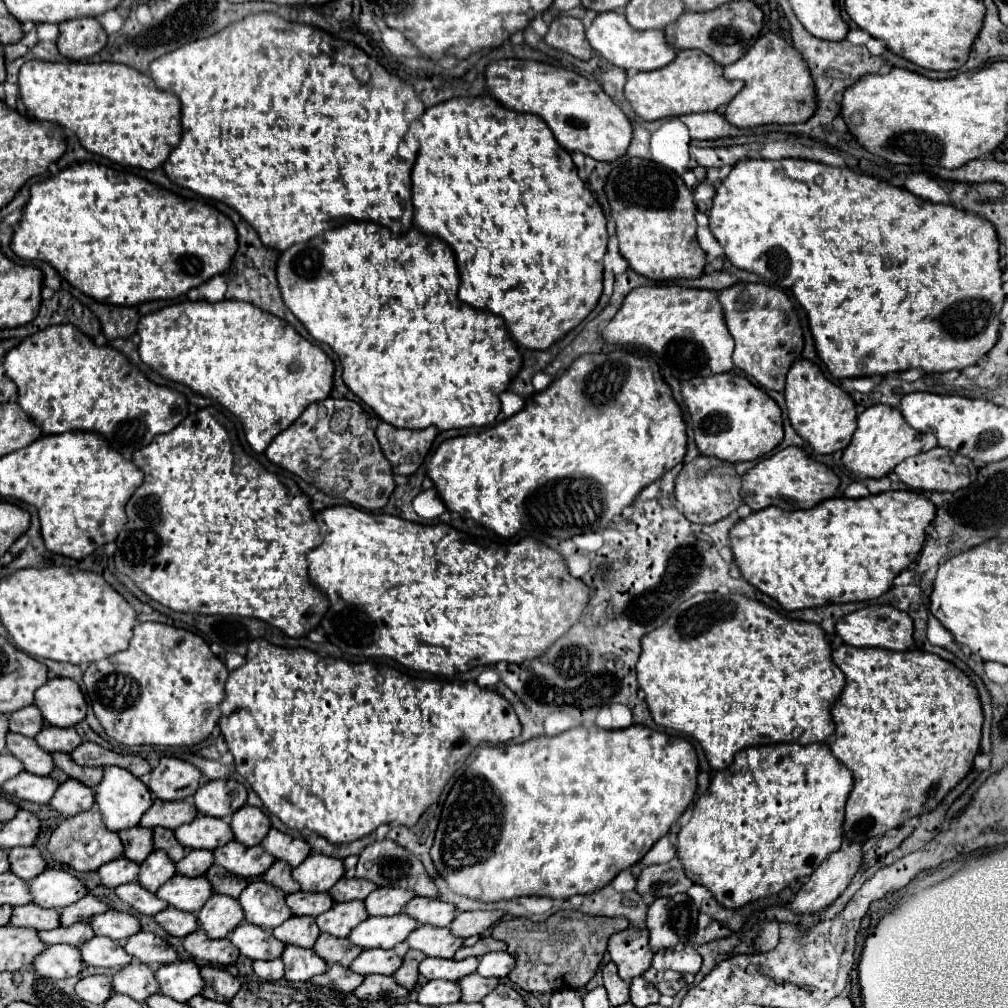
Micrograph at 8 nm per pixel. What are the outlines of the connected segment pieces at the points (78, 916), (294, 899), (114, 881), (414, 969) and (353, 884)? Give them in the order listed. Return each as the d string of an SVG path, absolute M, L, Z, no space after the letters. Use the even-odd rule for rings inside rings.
M86 894L78 902L62 908L62 912L60 912L60 926L72 926L76 922L86 922L90 916L102 914L106 910L108 910L108 906L104 902L100 902L92 894Z
M294 892L286 896L286 906L294 916L318 916L330 910L332 904L326 892Z
M120 856L120 858L104 864L98 870L98 876L100 876L100 882L104 886L116 888L116 886L132 882L138 876L138 864L132 864L130 860L126 860L124 856Z
M410 950L410 952L404 956L402 966L394 972L396 984L400 984L400 986L406 988L406 990L412 990L414 984L416 984L416 980L418 980L418 964L420 964L424 958L426 958L426 956L424 956L422 952L412 952L412 950Z
M340 878L328 894L334 902L350 902L350 900L366 900L366 896L376 890L376 884L370 880L356 880L356 878Z

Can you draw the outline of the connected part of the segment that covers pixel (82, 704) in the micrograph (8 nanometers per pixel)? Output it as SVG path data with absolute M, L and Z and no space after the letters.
M50 678L34 692L34 704L50 726L76 726L86 716L86 700L74 680Z

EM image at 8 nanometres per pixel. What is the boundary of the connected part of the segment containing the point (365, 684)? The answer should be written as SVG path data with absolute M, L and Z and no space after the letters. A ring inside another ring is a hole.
M256 638L248 646L246 664L238 670L230 672L226 680L226 696L220 702L222 716L218 720L220 734L228 744L228 750L234 756L234 766L240 776L252 786L258 794L266 810L278 816L288 828L292 830L310 830L320 834L332 844L348 844L354 842L370 832L374 832L380 824L400 824L400 826L414 826L418 818L424 814L428 806L432 806L440 792L444 790L450 776L464 764L468 754L480 742L506 742L520 734L520 722L514 708L496 692L480 688L474 680L470 682L442 682L442 680L422 680L402 674L388 666L376 666L372 662L362 664L348 664L346 660L322 658L312 650L306 648L280 648L270 644L264 638Z

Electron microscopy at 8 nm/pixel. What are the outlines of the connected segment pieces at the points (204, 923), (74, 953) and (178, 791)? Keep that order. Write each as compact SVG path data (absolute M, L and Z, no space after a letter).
M214 894L196 918L198 928L202 928L208 938L226 938L244 920L244 912L240 912L238 900Z
M58 944L40 952L32 962L32 968L44 978L70 978L82 970L82 960L78 948L70 944Z
M160 758L158 766L152 768L148 788L152 796L160 800L174 800L174 798L162 798L162 796L182 796L188 798L196 792L200 786L200 770L192 764L180 760L180 758Z

